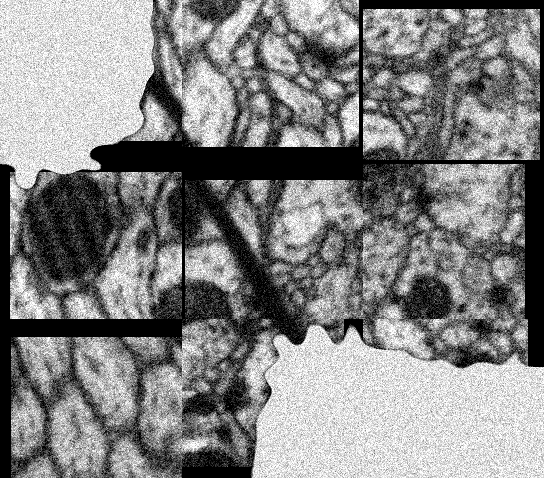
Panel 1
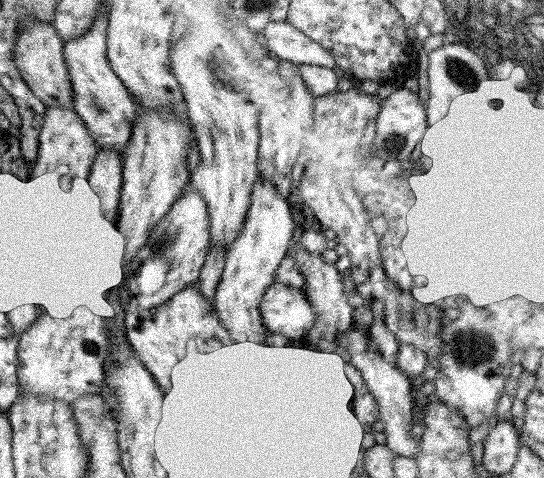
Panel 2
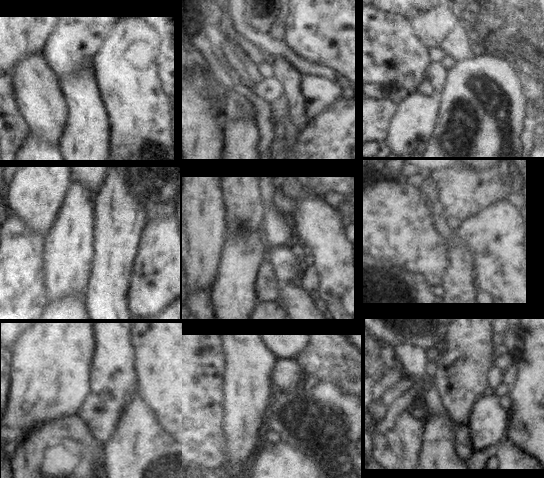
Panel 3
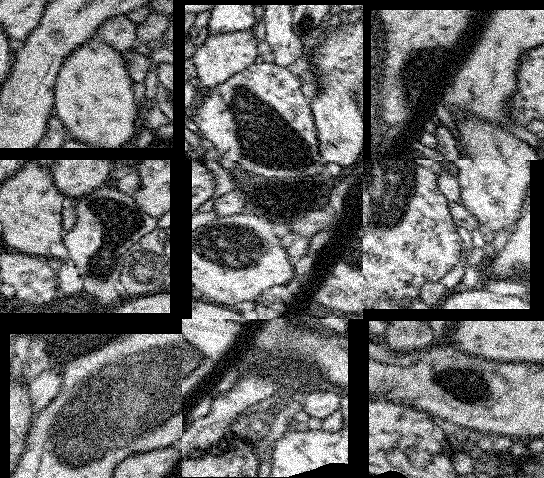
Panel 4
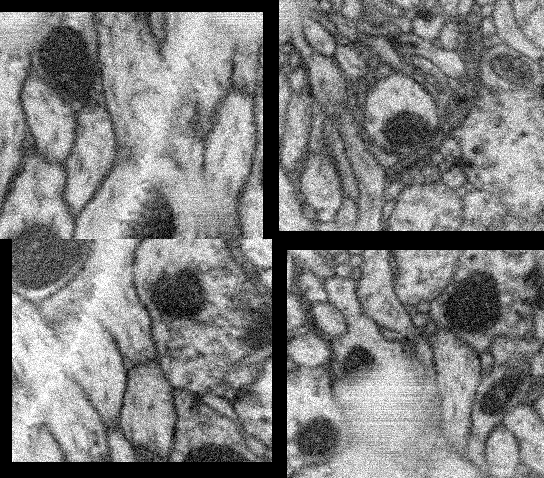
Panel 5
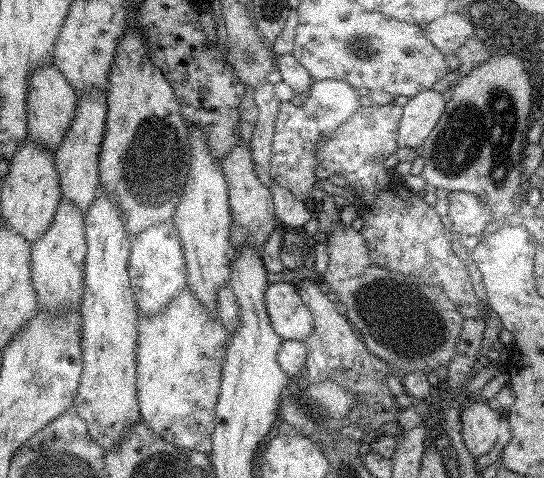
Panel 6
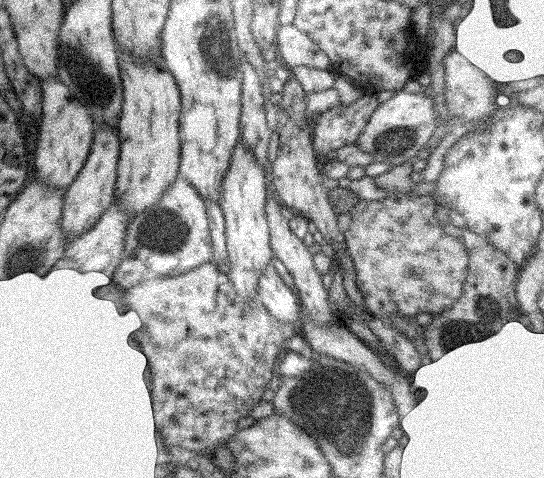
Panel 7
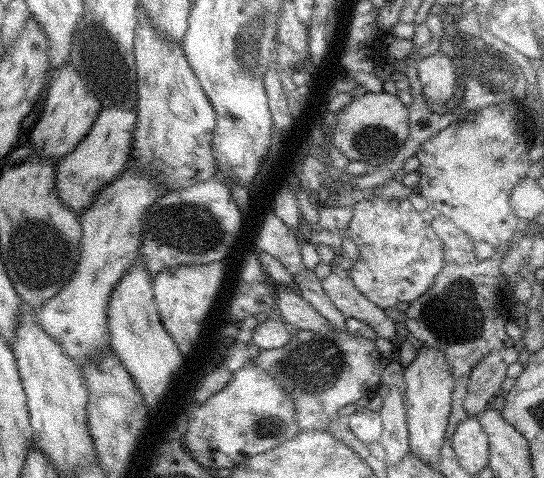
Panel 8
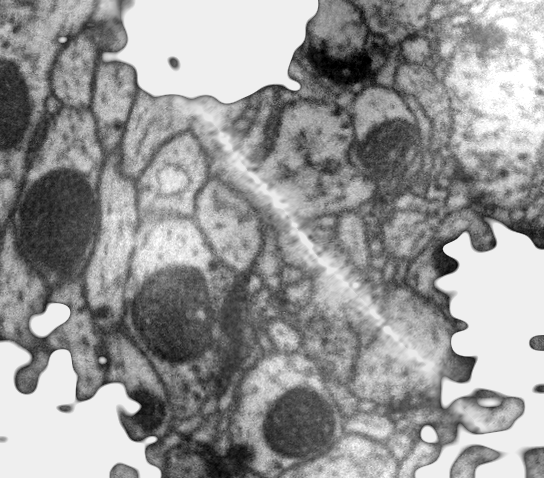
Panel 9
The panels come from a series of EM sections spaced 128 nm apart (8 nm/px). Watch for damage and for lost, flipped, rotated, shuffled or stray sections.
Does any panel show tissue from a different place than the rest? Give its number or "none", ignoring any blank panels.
4

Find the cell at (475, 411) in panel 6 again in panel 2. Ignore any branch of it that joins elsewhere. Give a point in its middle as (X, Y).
(501, 446)

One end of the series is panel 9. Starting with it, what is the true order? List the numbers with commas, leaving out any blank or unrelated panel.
9, 1, 5, 8, 7, 2, 3, 6

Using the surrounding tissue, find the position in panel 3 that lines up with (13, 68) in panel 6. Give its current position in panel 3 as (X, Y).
(10, 84)

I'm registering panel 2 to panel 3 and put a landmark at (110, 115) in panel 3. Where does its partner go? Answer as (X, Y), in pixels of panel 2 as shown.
(129, 102)

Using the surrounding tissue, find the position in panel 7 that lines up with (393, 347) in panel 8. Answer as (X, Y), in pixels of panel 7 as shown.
(412, 367)

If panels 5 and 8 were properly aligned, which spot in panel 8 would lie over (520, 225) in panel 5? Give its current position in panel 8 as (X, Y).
(493, 248)

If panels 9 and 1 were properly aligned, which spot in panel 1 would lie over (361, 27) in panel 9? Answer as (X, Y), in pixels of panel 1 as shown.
(353, 28)

